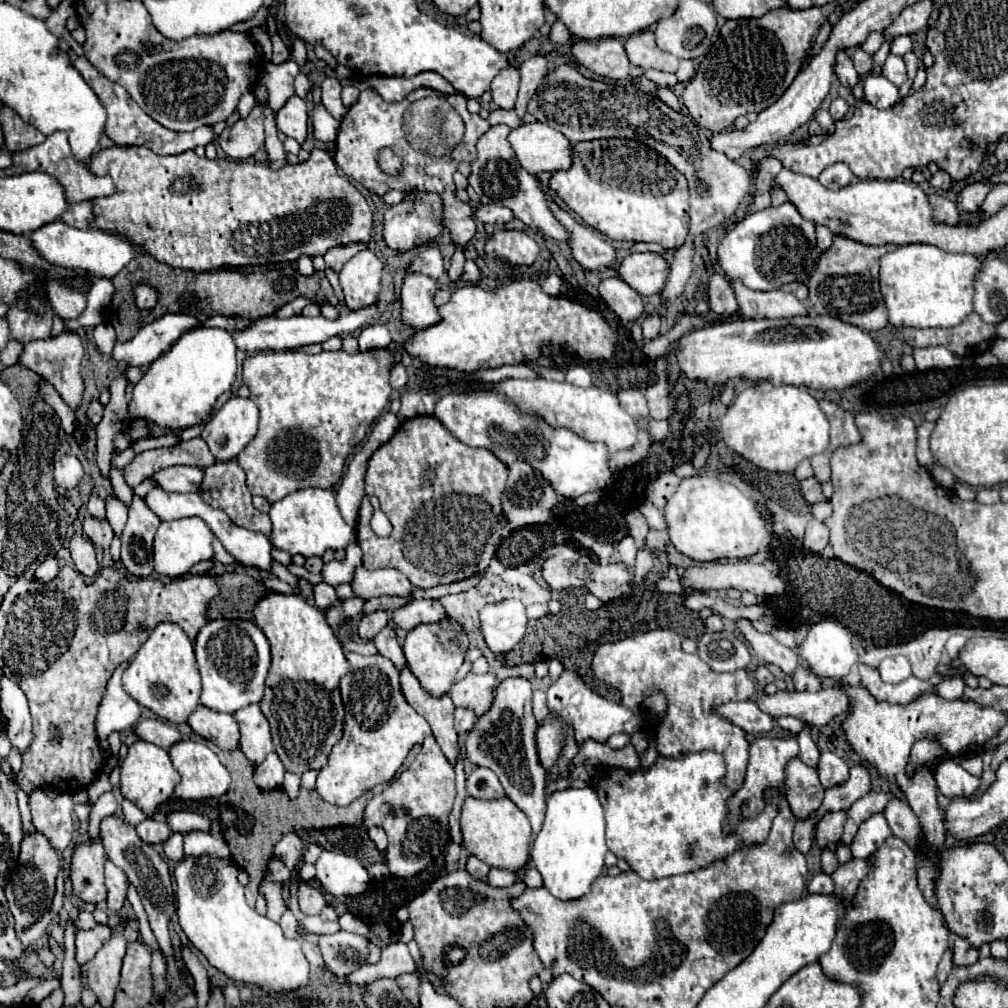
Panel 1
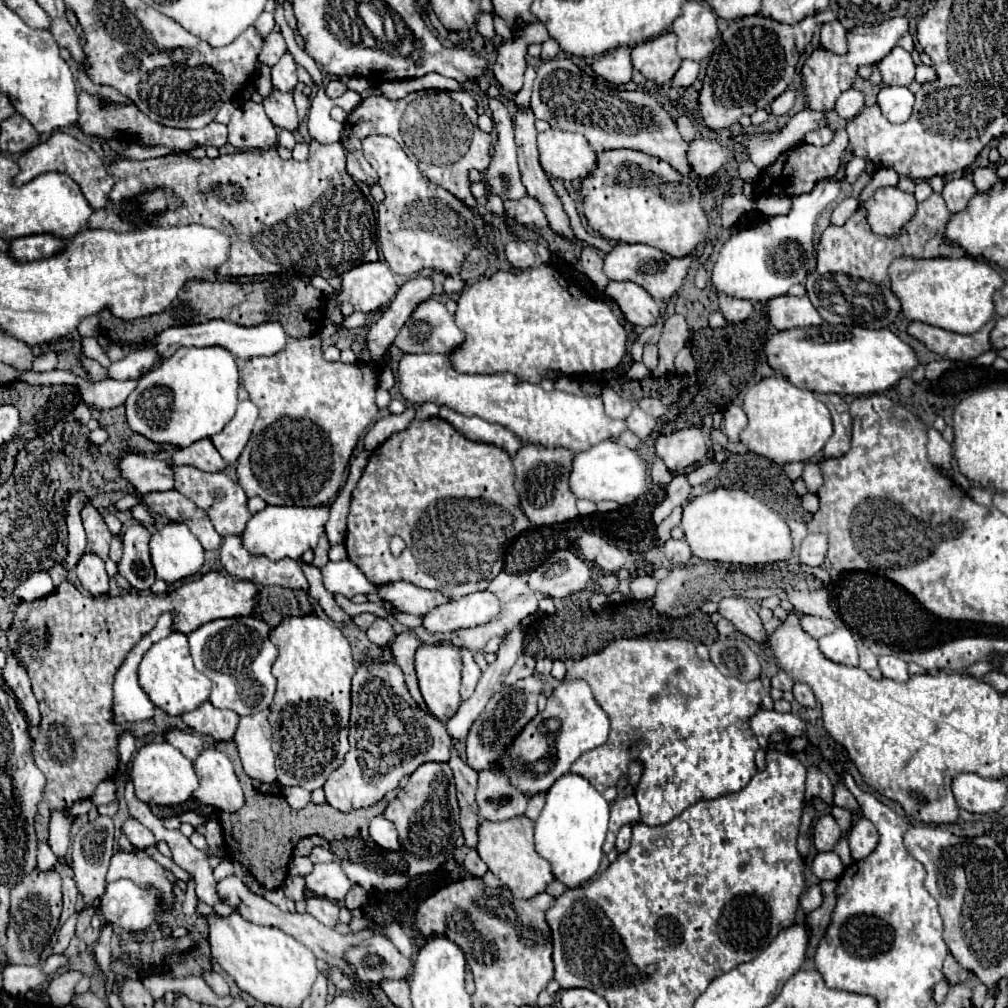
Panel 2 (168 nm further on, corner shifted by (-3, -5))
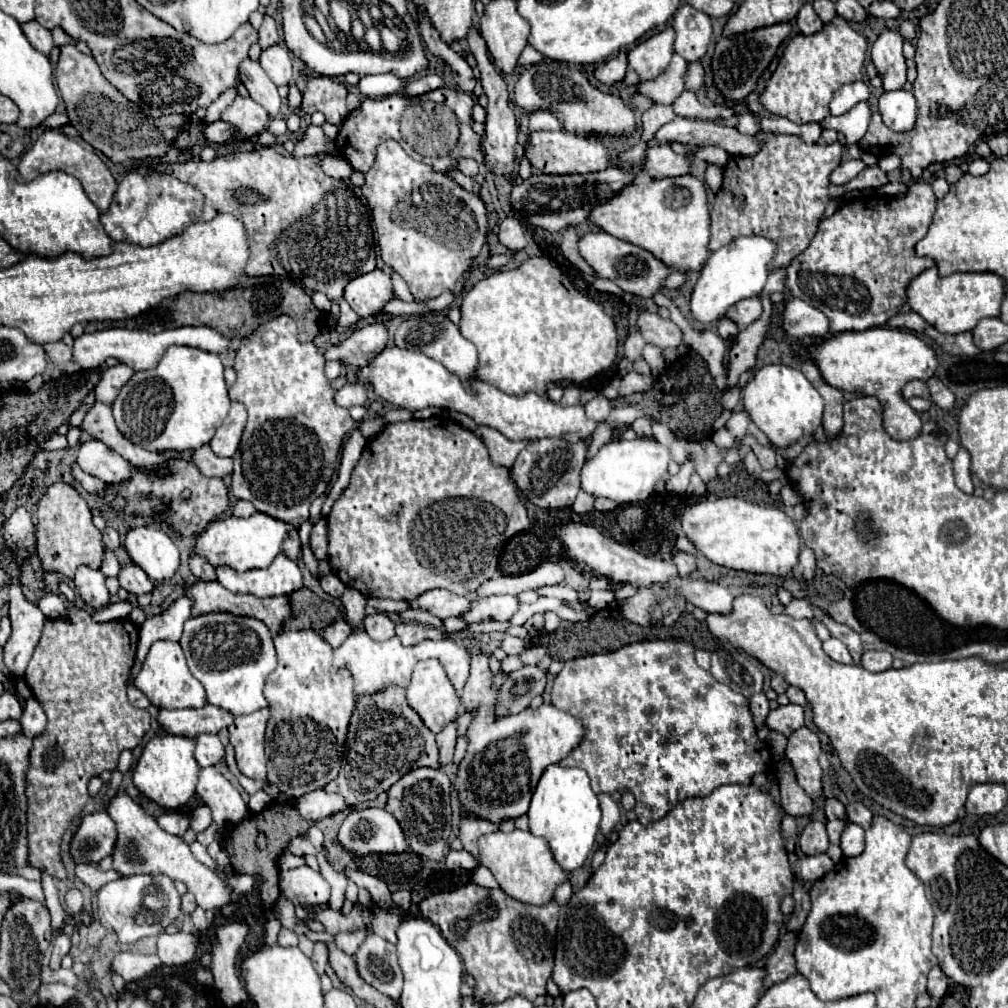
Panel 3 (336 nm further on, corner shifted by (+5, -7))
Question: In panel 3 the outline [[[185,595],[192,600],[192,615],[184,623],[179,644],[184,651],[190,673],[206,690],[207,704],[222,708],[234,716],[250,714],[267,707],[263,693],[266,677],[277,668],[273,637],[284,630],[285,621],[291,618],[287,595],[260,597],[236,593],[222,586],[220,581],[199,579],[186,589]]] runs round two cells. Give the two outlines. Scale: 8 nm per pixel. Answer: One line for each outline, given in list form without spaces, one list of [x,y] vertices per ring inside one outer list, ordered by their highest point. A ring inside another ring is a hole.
[[[199,580],[186,589],[185,595],[192,600],[191,617],[203,616],[210,613],[226,612],[234,616],[248,616],[264,622],[273,636],[284,630],[284,623],[291,618],[291,608],[287,601],[287,595],[260,597],[254,594],[236,593],[228,590],[220,584],[220,581]]]
[[[222,612],[188,617],[179,644],[190,673],[206,690],[207,704],[240,716],[267,707],[263,693],[266,677],[277,668],[273,637],[256,618]]]

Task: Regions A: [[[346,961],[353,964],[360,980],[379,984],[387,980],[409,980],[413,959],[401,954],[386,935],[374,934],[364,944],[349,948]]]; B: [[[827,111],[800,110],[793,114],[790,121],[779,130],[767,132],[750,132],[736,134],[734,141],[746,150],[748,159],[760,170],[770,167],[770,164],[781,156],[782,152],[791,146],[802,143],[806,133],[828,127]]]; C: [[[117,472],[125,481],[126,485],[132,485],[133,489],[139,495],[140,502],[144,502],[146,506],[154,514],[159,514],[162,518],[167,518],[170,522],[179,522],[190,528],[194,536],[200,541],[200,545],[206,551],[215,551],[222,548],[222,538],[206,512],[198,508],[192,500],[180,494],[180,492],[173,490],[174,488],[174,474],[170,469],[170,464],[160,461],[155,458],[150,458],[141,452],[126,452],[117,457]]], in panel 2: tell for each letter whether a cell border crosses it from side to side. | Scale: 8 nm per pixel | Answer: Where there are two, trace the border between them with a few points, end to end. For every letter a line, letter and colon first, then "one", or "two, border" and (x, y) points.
A: one
B: one
C: two, border (172, 489), (148, 491), (139, 495)

